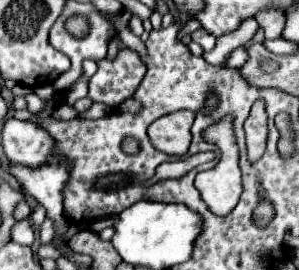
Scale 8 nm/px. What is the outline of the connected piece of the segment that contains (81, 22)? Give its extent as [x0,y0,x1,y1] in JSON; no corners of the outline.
[66,16,88,36]

